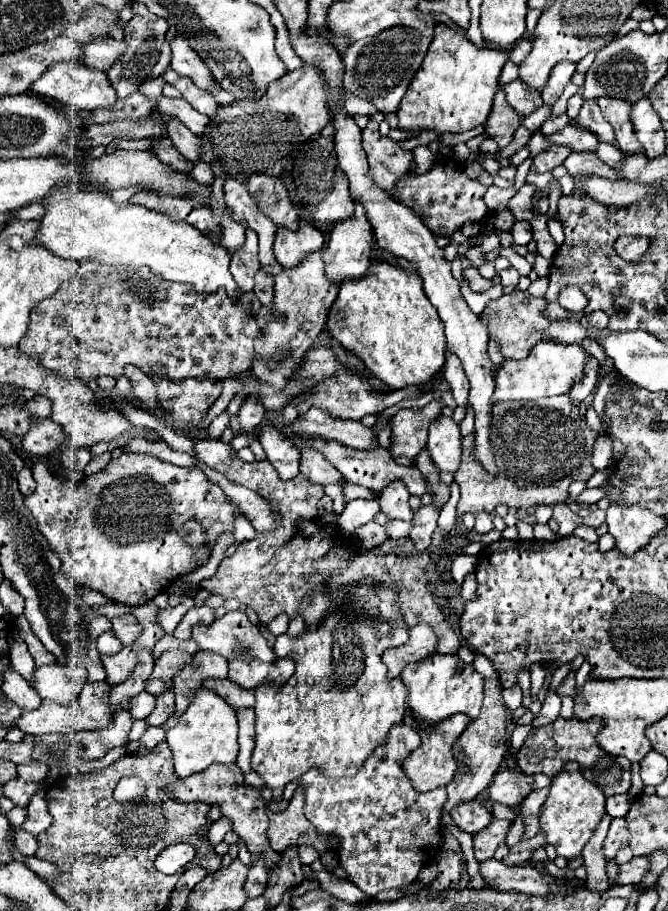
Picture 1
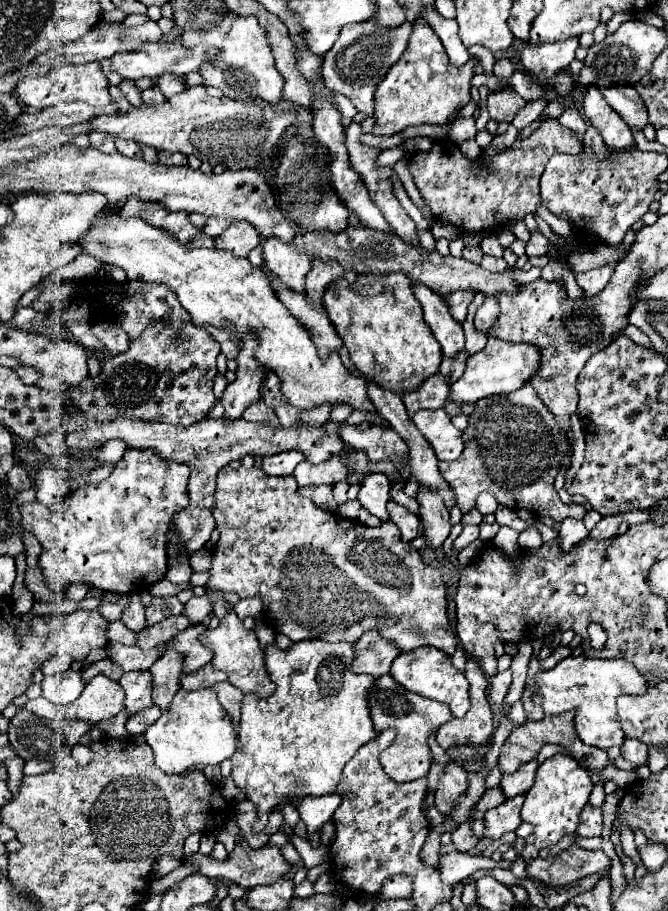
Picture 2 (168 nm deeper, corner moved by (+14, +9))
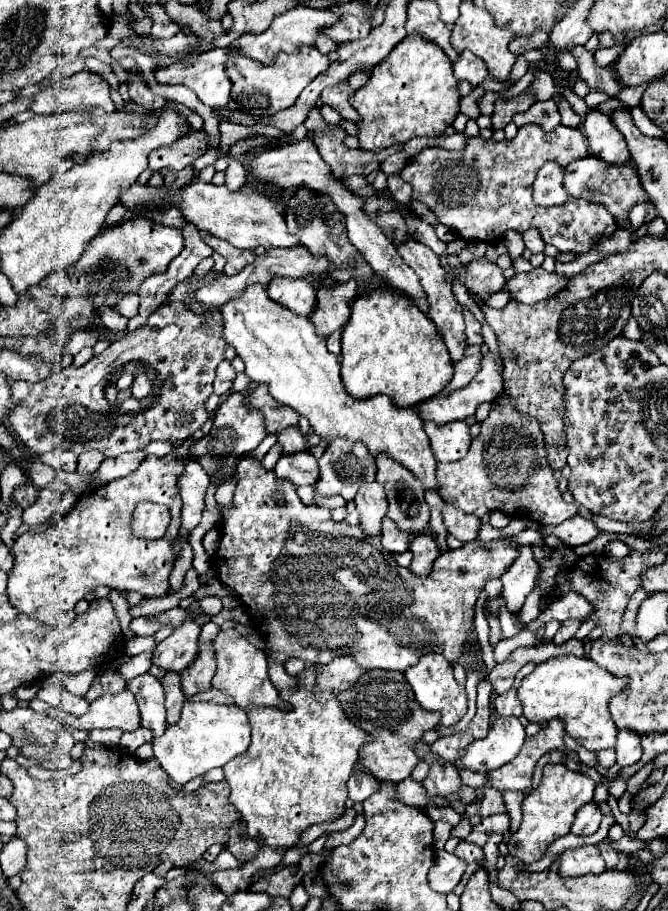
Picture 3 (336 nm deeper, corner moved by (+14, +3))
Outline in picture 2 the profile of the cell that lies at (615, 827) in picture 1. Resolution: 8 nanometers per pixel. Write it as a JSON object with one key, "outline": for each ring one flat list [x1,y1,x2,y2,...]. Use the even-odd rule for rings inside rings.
{"outline":[[584,806,584,812,580,814,580,828,576,830,578,836,602,836,602,810,600,808,592,808,592,806]]}

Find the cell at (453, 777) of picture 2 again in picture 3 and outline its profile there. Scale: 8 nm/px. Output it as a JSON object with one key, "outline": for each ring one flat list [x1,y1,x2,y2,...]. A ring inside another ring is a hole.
{"outline":[[418,740,414,744,414,752,418,754,420,760,430,764,430,772,424,778,424,788,428,790,428,794,434,796,446,796,446,794,454,794,458,792,458,788,462,786,462,780,454,768,452,762,436,756,428,744,424,744,424,740]]}

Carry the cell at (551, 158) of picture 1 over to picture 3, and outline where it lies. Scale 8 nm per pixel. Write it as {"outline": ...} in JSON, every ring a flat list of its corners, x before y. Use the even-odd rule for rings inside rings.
{"outline":[[524,126,518,130,514,140,494,142,468,136,462,156,458,154,458,158,452,158,450,154,450,158,426,158,424,166,428,168,418,170,410,170,408,162,400,170,400,176,404,178,404,172,414,174,414,180,406,180,412,186,412,198,424,200,440,224,450,226,464,240,494,242,500,240,506,230,524,232,528,228,538,228,546,244,552,244,562,252,586,254,600,238,608,238,618,230,612,214,608,214,602,204,582,198,568,198,568,202,562,206,536,206,532,202,532,182,544,162,552,160,568,166,570,162,586,158,588,154,588,140,580,128,558,126,552,132,544,132,540,126],[440,168,444,168,444,172,436,172]]}

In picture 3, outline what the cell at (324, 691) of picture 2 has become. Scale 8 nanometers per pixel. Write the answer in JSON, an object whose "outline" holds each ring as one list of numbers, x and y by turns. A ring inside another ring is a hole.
{"outline":[[306,666,304,672,296,678,298,686,280,692,284,700,290,700,294,710,260,710,258,706,246,710,252,726,252,744,248,746,246,754,234,758,232,762,228,762,228,766,222,768,224,780,230,788,228,802,244,822,244,836,260,842,260,846,270,846,272,850,288,850,296,846,308,826,336,820,346,812,346,782,352,774,352,766,358,760,358,750,370,740,364,730,352,726,352,722,344,718,340,702,336,702,336,694,322,692,316,686,316,674,318,666]]}

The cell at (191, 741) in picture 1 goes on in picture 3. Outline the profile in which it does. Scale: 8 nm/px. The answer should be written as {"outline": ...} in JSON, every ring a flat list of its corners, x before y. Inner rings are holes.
{"outline":[[186,702,182,716,174,726,168,726,160,738,152,740,154,756,164,772,180,786,212,768,222,768,232,758,244,754,250,746,250,724,244,710,238,706,218,706,210,702]]}

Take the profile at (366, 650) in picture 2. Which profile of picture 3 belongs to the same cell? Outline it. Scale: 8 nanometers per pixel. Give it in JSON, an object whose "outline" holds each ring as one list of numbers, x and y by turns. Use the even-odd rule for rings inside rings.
{"outline":[[344,656,344,658,336,658,330,664,318,666,318,676,316,676,316,684,322,690,330,690,330,692,344,692,348,690,348,686,352,686,352,682,356,682,356,678,360,678,360,674,364,674,366,670,362,666,356,666,356,660]]}

